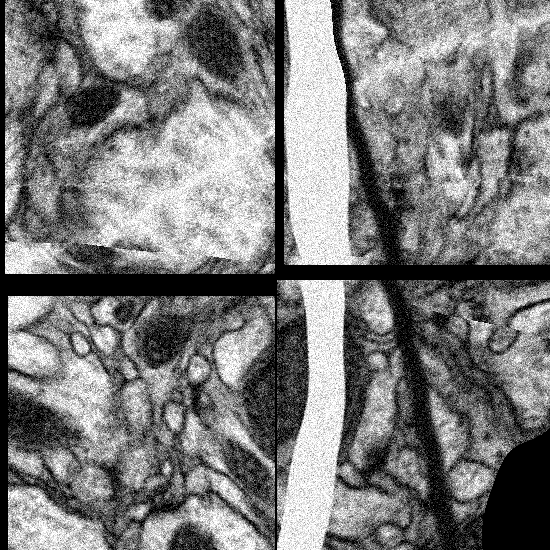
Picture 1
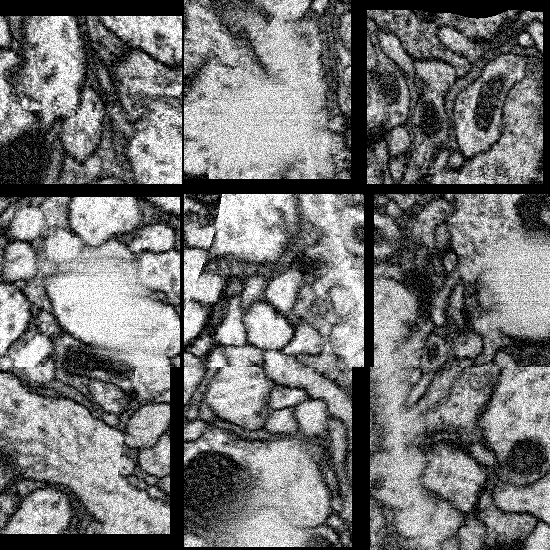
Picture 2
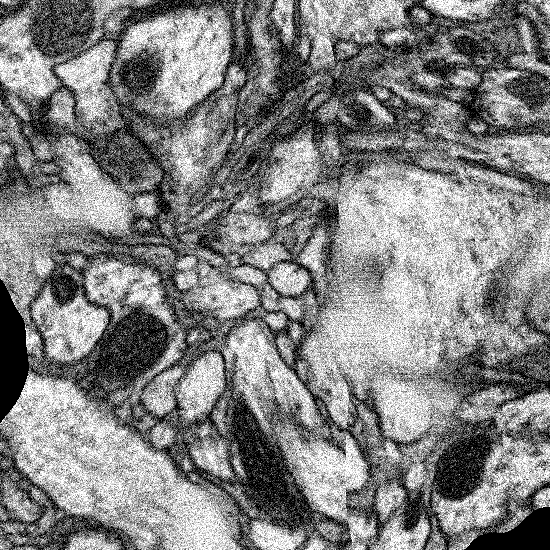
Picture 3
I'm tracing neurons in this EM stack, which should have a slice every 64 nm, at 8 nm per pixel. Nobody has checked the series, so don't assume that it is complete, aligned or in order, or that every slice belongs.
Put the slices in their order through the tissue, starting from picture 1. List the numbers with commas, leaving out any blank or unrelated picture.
1, 2, 3

